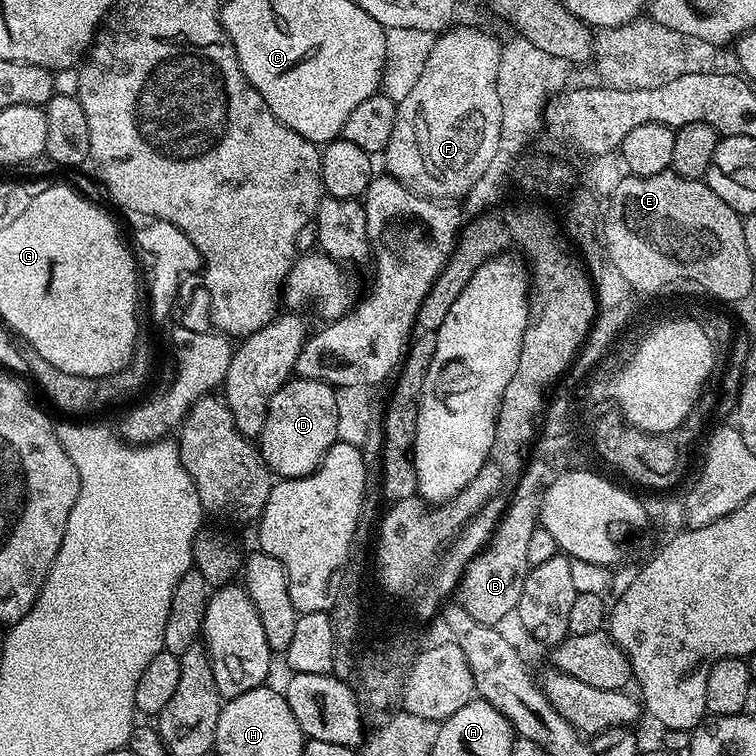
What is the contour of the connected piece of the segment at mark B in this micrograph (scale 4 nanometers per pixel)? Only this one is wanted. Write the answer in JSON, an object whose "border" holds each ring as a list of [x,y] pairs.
{"border":[[[513,489],[511,500],[504,515],[488,543],[466,566],[461,587],[468,589],[468,607],[474,618],[492,627],[502,624],[502,620],[515,611],[524,589],[525,578],[530,565],[526,558],[530,538],[538,530],[539,507],[542,503],[541,489],[520,492]]]}

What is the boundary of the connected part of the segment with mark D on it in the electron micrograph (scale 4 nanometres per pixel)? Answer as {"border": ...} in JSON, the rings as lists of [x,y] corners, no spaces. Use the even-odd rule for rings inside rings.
{"border":[[[290,378],[268,399],[266,426],[258,437],[260,457],[277,477],[294,480],[309,476],[337,443],[339,421],[337,389],[321,380]]]}

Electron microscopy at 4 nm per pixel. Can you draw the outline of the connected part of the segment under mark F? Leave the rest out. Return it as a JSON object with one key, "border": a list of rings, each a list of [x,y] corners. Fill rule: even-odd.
{"border":[[[453,26],[446,32],[439,33],[435,37],[435,44],[429,52],[425,69],[422,70],[421,77],[415,83],[413,90],[401,102],[396,105],[396,121],[394,130],[390,134],[390,142],[384,147],[382,159],[386,164],[385,171],[396,180],[402,182],[408,188],[414,189],[420,196],[430,197],[433,200],[443,200],[452,202],[467,197],[473,187],[480,181],[485,173],[494,154],[498,152],[499,126],[502,122],[502,102],[498,98],[498,66],[502,51],[502,44],[499,40],[488,32],[483,32],[480,28],[460,28]]]}

